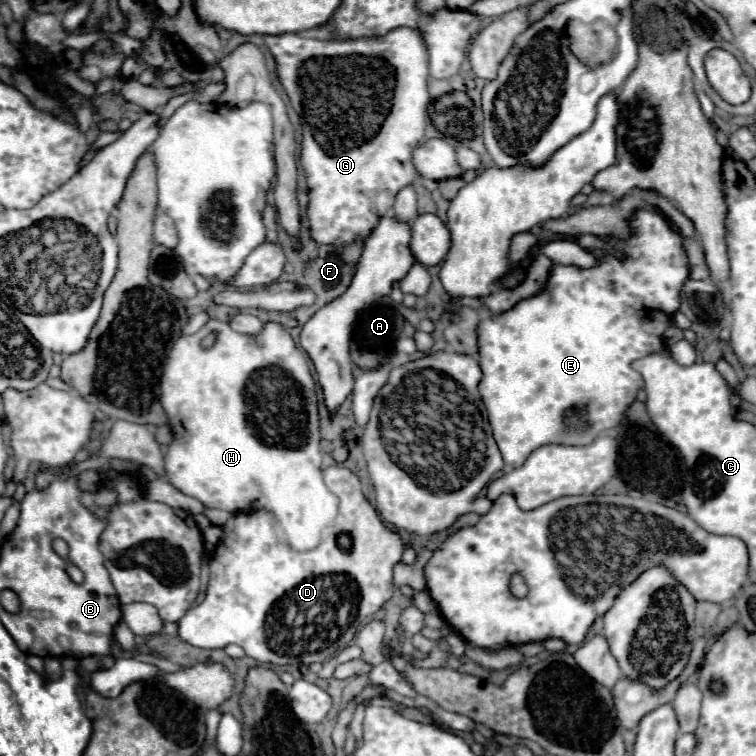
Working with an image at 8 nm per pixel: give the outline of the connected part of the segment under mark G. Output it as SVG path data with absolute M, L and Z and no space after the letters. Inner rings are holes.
M396 28L384 38L360 38L360 40L310 40L300 38L298 34L280 34L280 36L264 36L268 50L276 60L276 74L286 90L292 108L298 112L302 122L302 152L300 152L300 166L306 172L308 182L308 222L310 222L310 238L318 244L332 244L332 246L348 246L356 240L366 240L370 232L376 228L378 220L392 208L394 198L400 188L412 184L418 178L418 172L412 164L412 150L424 136L426 128L426 108L430 104L430 96L426 90L428 82L428 54L424 48L424 40L420 38L418 30L412 28Z

